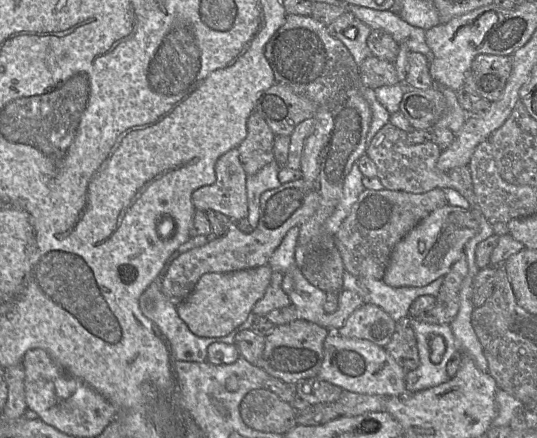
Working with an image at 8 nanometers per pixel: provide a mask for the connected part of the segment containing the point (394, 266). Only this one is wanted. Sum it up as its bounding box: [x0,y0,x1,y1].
[382,204,479,287]

